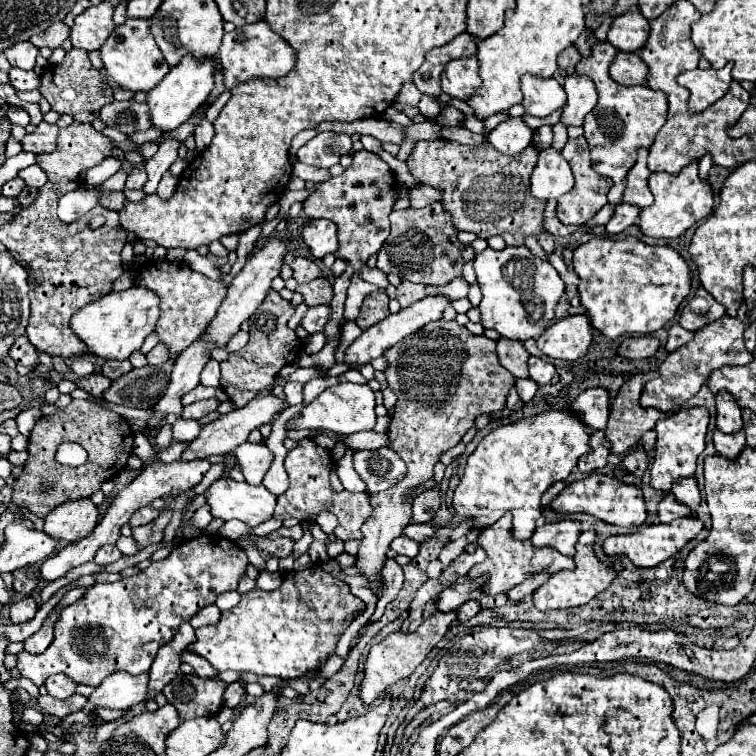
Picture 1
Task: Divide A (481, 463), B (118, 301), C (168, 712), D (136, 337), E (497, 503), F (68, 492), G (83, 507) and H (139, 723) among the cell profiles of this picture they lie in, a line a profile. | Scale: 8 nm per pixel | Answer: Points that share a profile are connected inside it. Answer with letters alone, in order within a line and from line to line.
A E
B D
C H
F
G

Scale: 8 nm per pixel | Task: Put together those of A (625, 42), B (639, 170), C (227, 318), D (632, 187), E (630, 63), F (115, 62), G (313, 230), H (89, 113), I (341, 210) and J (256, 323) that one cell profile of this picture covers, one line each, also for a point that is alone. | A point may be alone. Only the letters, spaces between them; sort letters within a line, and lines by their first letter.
A
B D
C
E
F
G
H
I
J

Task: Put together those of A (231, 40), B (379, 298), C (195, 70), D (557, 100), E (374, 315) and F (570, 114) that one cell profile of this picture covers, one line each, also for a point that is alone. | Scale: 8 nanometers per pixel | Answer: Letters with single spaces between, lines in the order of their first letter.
A
B E
C
D
F

